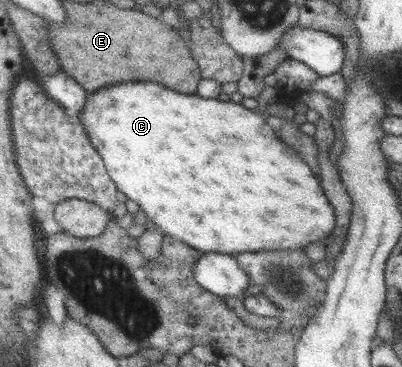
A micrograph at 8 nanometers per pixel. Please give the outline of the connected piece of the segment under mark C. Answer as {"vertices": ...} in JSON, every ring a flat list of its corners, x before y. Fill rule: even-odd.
{"vertices":[[118,82,112,86,106,86,102,90,96,90,92,94,86,94,86,102,76,115,80,118,84,132,89,138,90,144,103,160,108,176,118,192,126,199,134,201,139,210,144,212,148,220,154,223,165,236,182,241,187,246,201,253,216,252,228,255,236,255,242,252,256,252,258,250,274,250,274,248,300,248,308,242,320,242,331,234,334,228,336,216,334,210,324,193,322,193,319,179,313,175,311,168,301,159,295,150,280,140,276,139,272,129,264,121,264,115,253,109,246,109,240,103,232,101,220,101,214,98,202,98,192,94,178,94,174,90,164,88,156,82]]}

